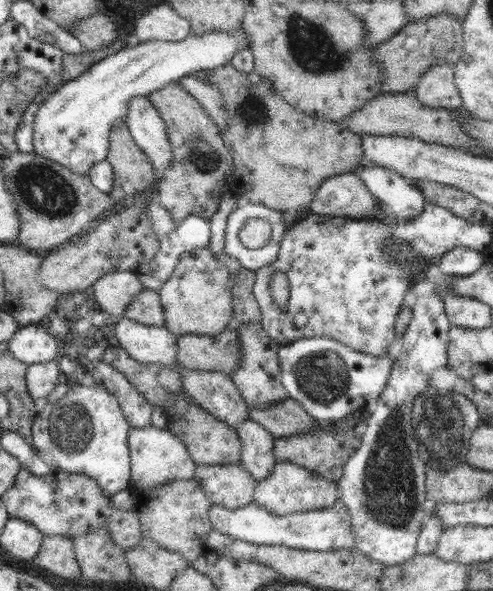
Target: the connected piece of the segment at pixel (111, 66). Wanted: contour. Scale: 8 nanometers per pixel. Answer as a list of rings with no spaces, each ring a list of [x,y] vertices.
[[[242,27],[232,34],[221,30],[202,36],[191,33],[178,42],[131,41],[38,100],[33,122],[34,153],[73,170],[73,173],[87,175],[93,165],[108,156],[110,131],[118,123],[126,123],[127,104],[132,97],[146,97],[183,76],[230,63],[232,57],[246,46],[249,41]]]

